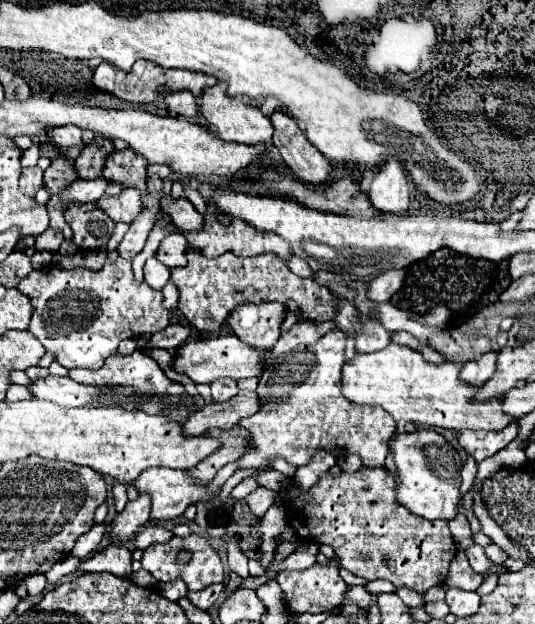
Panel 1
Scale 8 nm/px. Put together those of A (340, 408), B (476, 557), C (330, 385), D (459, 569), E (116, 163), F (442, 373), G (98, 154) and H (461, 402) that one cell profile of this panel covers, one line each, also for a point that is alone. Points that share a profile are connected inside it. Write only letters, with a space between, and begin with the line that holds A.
A C
B
D
E
F H
G

